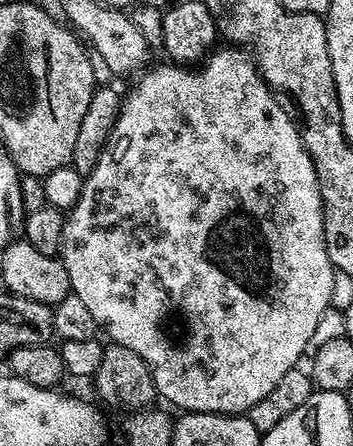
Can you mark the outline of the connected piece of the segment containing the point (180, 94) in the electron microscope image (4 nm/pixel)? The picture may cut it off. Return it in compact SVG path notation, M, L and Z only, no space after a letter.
M223 45L218 49L212 50L206 59L198 64L197 69L191 65L180 65L170 61L162 61L154 67L148 66L146 70L138 76L139 79L131 87L128 95L122 96L119 105L119 116L113 125L113 129L109 133L107 143L101 149L101 153L97 157L97 165L93 165L93 169L83 181L81 189L81 197L77 201L77 205L66 212L63 221L63 246L61 248L61 258L65 269L69 273L69 281L71 282L71 294L81 297L81 302L93 312L93 321L96 328L100 332L103 331L108 336L110 342L117 345L125 345L125 349L133 349L133 353L137 353L137 357L141 357L141 361L145 361L145 365L149 369L149 373L155 382L156 392L160 396L163 395L175 407L180 407L180 412L200 411L201 413L213 413L214 415L241 415L250 413L253 405L257 405L257 401L261 401L261 397L269 394L277 385L277 381L281 381L281 377L285 377L285 373L289 373L289 369L293 369L300 362L299 358L303 354L308 354L311 347L311 338L313 337L313 329L317 329L317 321L321 321L321 317L327 312L328 307L332 306L335 295L335 279L337 280L337 272L335 267L329 261L329 249L325 249L325 229L323 228L323 202L321 201L321 189L317 185L317 169L313 169L313 161L309 157L309 153L303 144L301 127L298 122L291 120L291 115L285 108L279 104L280 96L272 91L270 85L263 80L259 73L258 67L255 66L255 60L246 50L240 49L235 45Z

